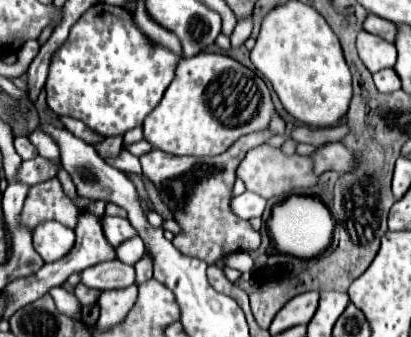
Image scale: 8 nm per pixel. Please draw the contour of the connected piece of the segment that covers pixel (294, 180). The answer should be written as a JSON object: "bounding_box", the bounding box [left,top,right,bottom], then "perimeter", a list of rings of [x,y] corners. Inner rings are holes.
{"bounding_box":[236,144,318,200],"perimeter":[[[262,144],[258,148],[252,148],[246,154],[246,158],[240,162],[236,174],[240,180],[244,180],[244,184],[250,192],[256,192],[266,200],[290,194],[292,190],[298,190],[298,188],[310,188],[310,186],[318,184],[318,176],[314,180],[314,170],[312,170],[310,158],[300,156],[300,154],[286,156],[280,148],[274,148],[270,144]]]}

